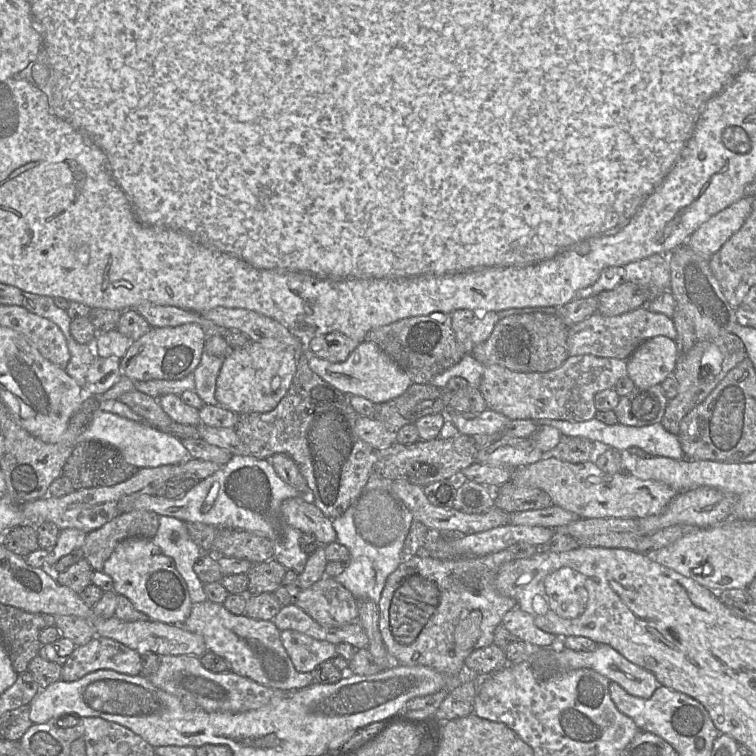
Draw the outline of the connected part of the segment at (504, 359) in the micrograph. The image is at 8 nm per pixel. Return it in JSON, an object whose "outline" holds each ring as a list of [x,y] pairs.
{"outline":[[[557,314],[511,315],[500,319],[491,335],[470,354],[484,366],[499,365],[521,373],[548,372],[562,366],[569,357],[568,330]]]}

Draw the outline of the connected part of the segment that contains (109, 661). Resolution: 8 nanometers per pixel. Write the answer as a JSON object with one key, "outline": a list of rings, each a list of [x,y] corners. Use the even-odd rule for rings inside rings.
{"outline":[[[95,636],[89,643],[77,646],[62,665],[61,680],[76,681],[97,670],[114,670],[136,676],[141,674],[141,655],[111,638]]]}

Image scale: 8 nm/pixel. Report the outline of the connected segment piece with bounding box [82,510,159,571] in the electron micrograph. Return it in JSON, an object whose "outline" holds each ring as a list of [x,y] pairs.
{"outline":[[[146,510],[123,513],[90,532],[82,546],[84,558],[94,571],[102,571],[104,563],[117,545],[131,537],[152,539],[159,527],[159,515]]]}

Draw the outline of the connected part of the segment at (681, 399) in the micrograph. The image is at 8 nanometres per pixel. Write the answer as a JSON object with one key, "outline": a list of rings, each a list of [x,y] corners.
{"outline":[[[725,333],[716,338],[696,341],[694,346],[678,358],[673,376],[678,382],[678,393],[668,400],[660,424],[671,434],[678,435],[680,422],[693,408],[702,403],[727,373],[747,357],[746,348],[740,337]]]}

